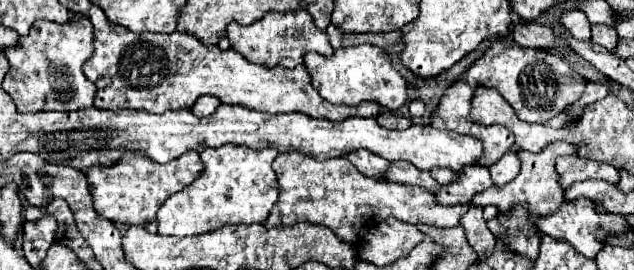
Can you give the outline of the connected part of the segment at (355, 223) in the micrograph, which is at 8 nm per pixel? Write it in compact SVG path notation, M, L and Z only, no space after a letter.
M283 152L275 158L273 170L279 182L279 200L265 220L267 228L291 226L297 222L323 224L349 244L359 244L373 226L389 216L395 216L409 224L431 224L437 228L459 226L459 218L471 206L439 206L431 192L419 186L393 184L387 180L363 176L345 158L319 162L299 152Z

